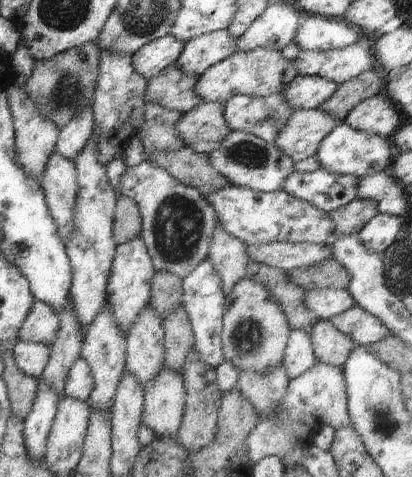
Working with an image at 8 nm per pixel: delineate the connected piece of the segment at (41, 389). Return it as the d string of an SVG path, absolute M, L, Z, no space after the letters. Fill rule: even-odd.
M41 378L29 416L24 420L25 448L30 459L41 461L46 455L49 431L58 411L58 396Z

